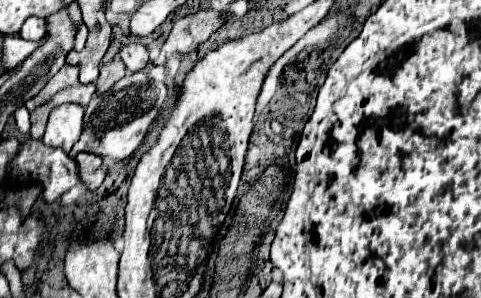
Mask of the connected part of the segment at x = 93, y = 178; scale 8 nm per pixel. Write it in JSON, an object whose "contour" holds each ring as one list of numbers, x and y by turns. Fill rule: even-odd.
{"contour":[[82,152,76,156,76,162,80,168,80,180,88,186,88,190,96,190,108,176,108,168,104,166,104,160,98,158,96,154]]}

